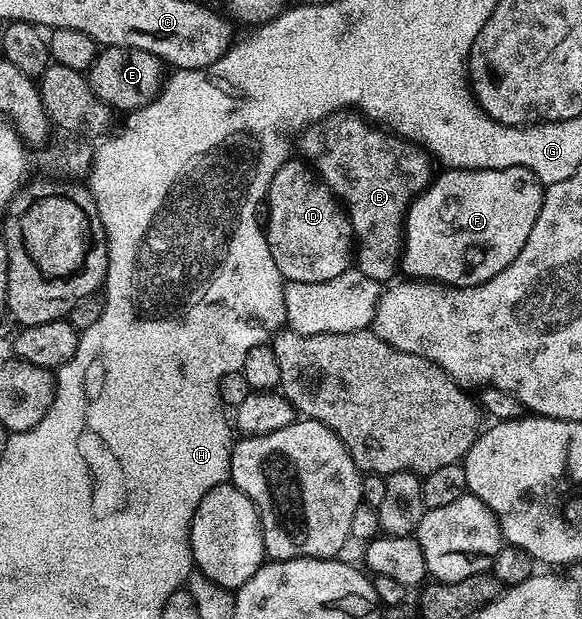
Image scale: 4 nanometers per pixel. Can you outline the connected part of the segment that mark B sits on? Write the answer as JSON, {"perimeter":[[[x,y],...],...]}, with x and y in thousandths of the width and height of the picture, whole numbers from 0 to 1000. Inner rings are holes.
{"perimeter":[[[615,183],[564,186],[534,205],[512,231],[509,225],[509,237],[584,323],[601,354],[612,388],[612,433],[655,460],[675,452],[691,423],[698,344],[742,294],[741,252],[718,231],[663,208],[655,212],[655,204]]]}

